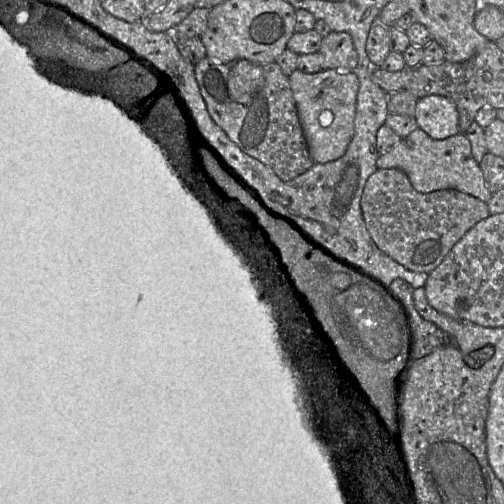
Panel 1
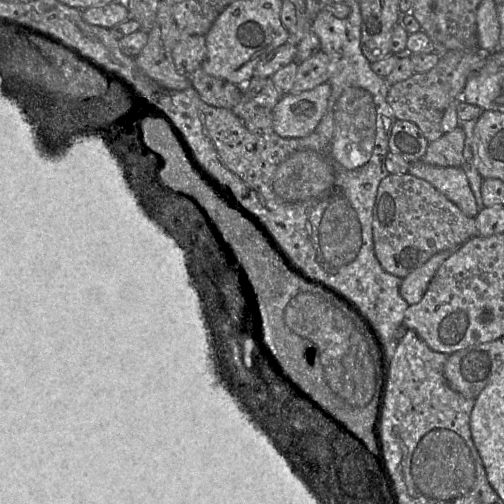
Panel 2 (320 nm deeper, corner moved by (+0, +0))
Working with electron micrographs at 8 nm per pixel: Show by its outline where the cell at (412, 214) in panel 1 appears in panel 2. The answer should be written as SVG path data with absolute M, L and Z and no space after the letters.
M388 174L378 186L373 207L374 253L381 267L402 279L433 255L458 248L477 235L475 217L466 216L427 181L410 174Z

